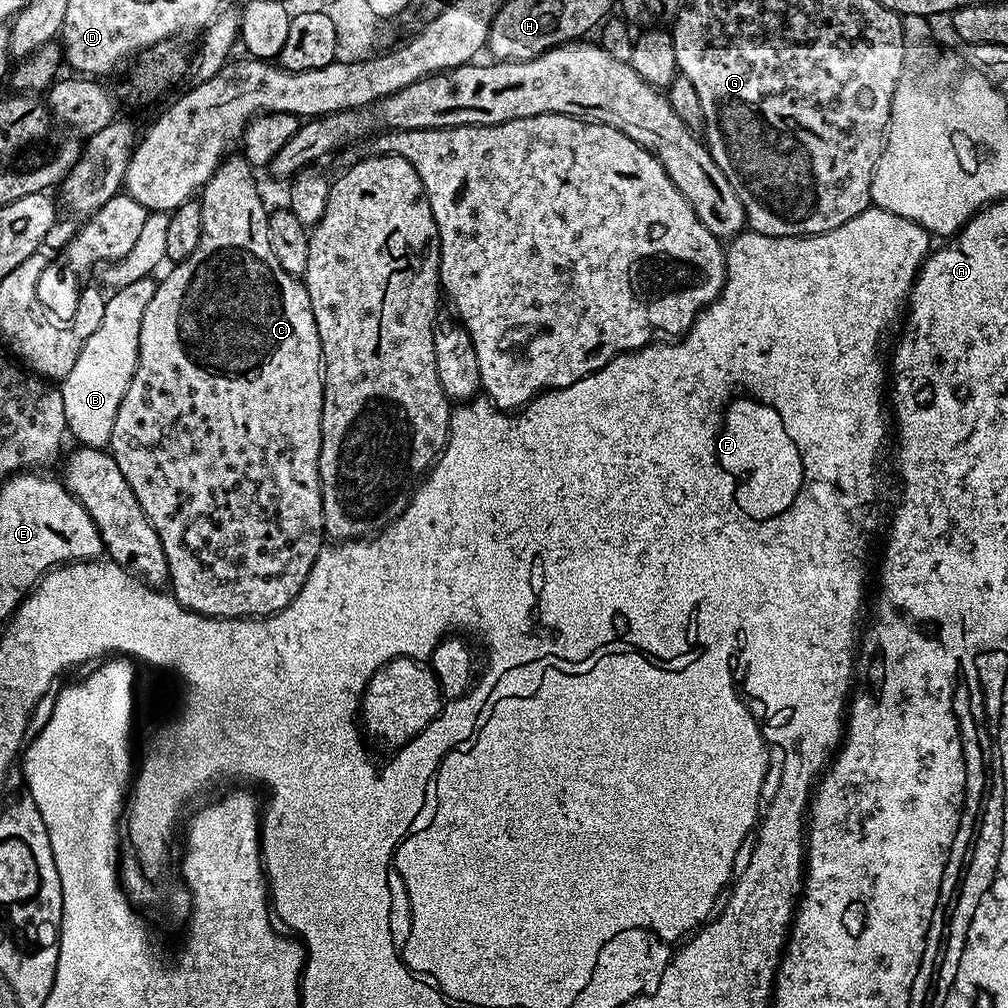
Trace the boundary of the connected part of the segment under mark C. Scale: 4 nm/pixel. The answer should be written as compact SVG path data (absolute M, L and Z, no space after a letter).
M232 154L220 161L215 174L208 179L208 183L202 189L202 197L199 201L202 210L202 238L198 246L194 248L194 254L190 258L181 260L171 265L172 269L157 283L154 290L154 298L146 306L142 314L140 323L140 345L138 346L138 362L134 370L134 378L130 378L130 386L122 398L122 406L118 406L118 418L114 418L114 430L112 431L112 442L110 453L122 470L122 476L129 482L131 490L142 510L145 512L145 518L149 520L154 530L157 531L158 538L162 542L162 550L166 554L166 562L169 563L170 592L175 596L177 602L184 607L189 608L191 612L196 612L199 616L214 616L226 620L239 620L241 618L259 618L262 616L272 616L276 612L281 612L283 608L290 603L302 590L314 562L318 558L320 549L326 540L324 530L324 515L322 514L322 490L320 489L320 479L318 478L318 454L322 446L322 406L324 405L324 373L322 371L322 357L320 354L320 339L318 338L318 326L314 322L314 310L310 306L310 298L305 290L303 283L297 277L291 276L282 266L278 266L278 258L274 258L274 249L270 246L268 237L268 218L269 209L264 209L264 200L260 197L260 192L256 189L256 180L254 169L243 155Z

